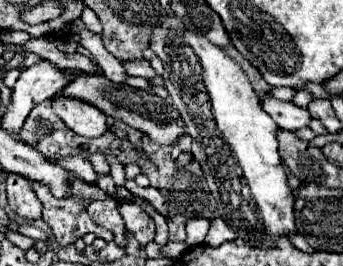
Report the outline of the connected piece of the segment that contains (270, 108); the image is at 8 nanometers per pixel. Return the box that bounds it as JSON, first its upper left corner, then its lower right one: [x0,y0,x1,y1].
[261,96,311,132]

